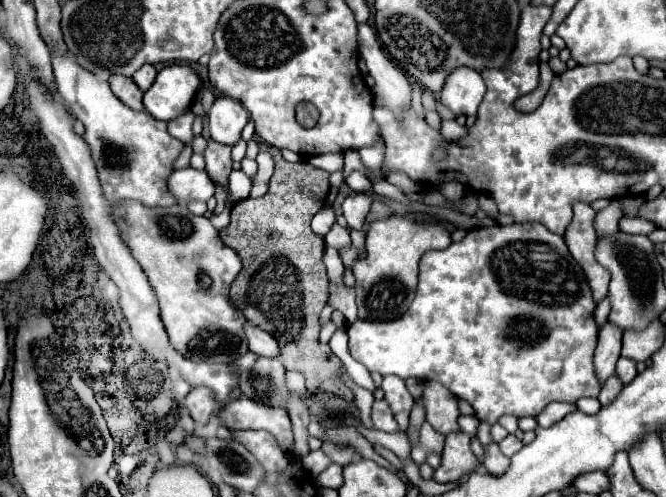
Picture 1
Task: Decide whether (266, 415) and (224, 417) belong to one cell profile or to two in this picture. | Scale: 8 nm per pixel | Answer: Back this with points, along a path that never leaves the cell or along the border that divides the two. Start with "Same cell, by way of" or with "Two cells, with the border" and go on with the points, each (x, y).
Same cell, by way of (244, 411)

